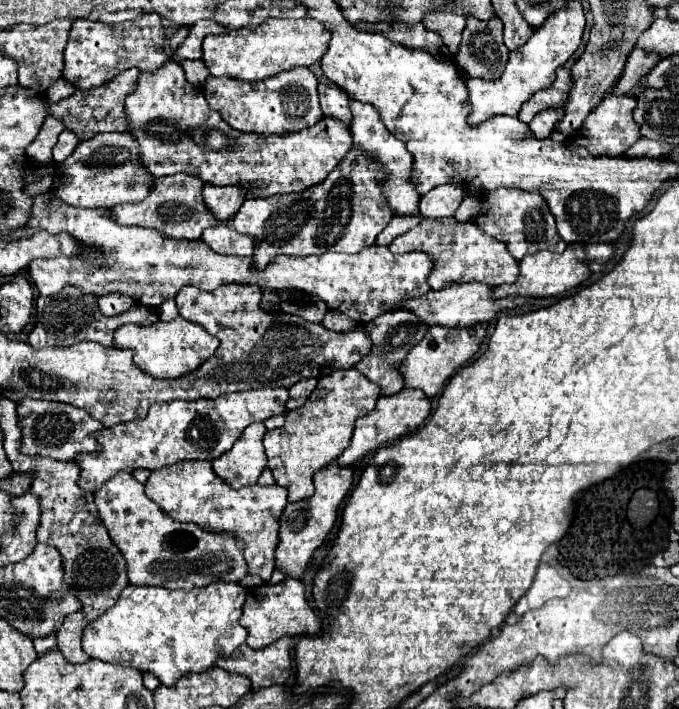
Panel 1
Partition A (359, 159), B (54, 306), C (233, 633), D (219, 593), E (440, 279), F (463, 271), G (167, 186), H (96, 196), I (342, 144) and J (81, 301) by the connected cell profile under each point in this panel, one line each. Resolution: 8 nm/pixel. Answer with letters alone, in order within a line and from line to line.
A
B J
C D
E F
G
H
I

